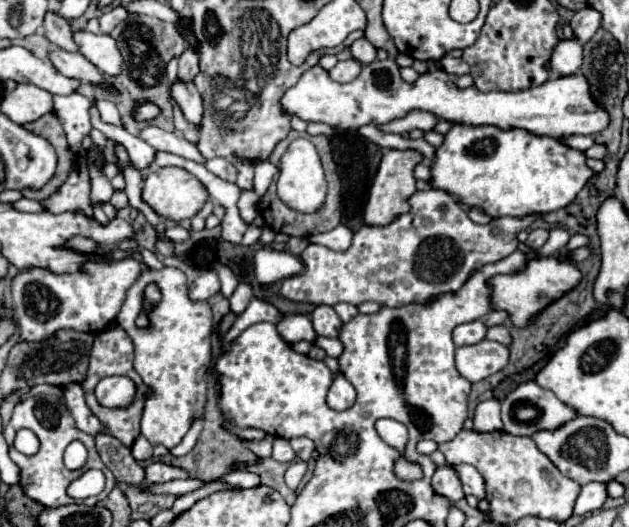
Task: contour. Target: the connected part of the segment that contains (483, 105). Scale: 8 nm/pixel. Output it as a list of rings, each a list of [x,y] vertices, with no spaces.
[[[388,57],[386,61],[374,61],[366,67],[362,67],[360,75],[354,81],[344,83],[344,85],[332,81],[328,71],[324,71],[322,67],[312,67],[300,77],[300,81],[294,87],[290,87],[284,93],[282,107],[284,107],[286,113],[298,115],[304,121],[318,121],[318,123],[326,123],[326,125],[332,125],[332,127],[338,127],[338,129],[358,129],[362,125],[384,125],[384,123],[390,123],[398,117],[408,115],[414,109],[420,109],[420,111],[428,111],[428,113],[432,113],[438,119],[448,121],[448,123],[494,125],[494,127],[500,127],[500,129],[524,129],[524,131],[534,133],[534,135],[548,135],[548,137],[556,137],[556,139],[568,137],[568,135],[574,135],[574,133],[598,135],[600,131],[604,131],[604,127],[610,121],[608,113],[592,99],[590,85],[588,85],[584,75],[554,77],[554,79],[548,79],[544,85],[530,87],[530,89],[524,89],[524,91],[482,93],[476,87],[458,89],[454,85],[452,77],[448,73],[444,73],[442,69],[436,71],[436,73],[424,73],[414,83],[408,83],[400,77],[400,67],[396,65],[396,61],[392,57]]]

